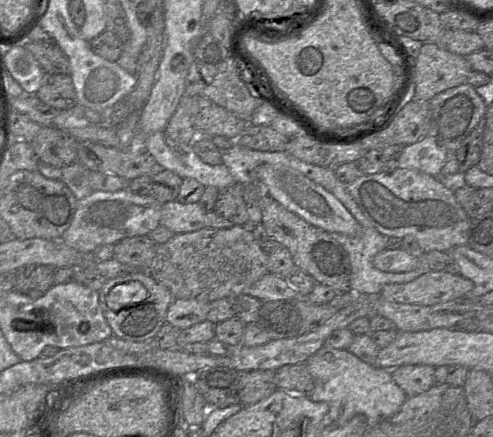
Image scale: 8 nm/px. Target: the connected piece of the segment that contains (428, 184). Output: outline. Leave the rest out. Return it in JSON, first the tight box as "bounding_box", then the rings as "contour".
{"bounding_box":[346,167,471,253],"contour":[[[398,167],[392,173],[381,171],[375,174],[360,174],[346,184],[346,189],[374,228],[387,237],[413,236],[418,242],[420,253],[433,250],[448,252],[453,247],[468,245],[471,218],[457,203],[454,192],[442,184],[440,177]]]}

